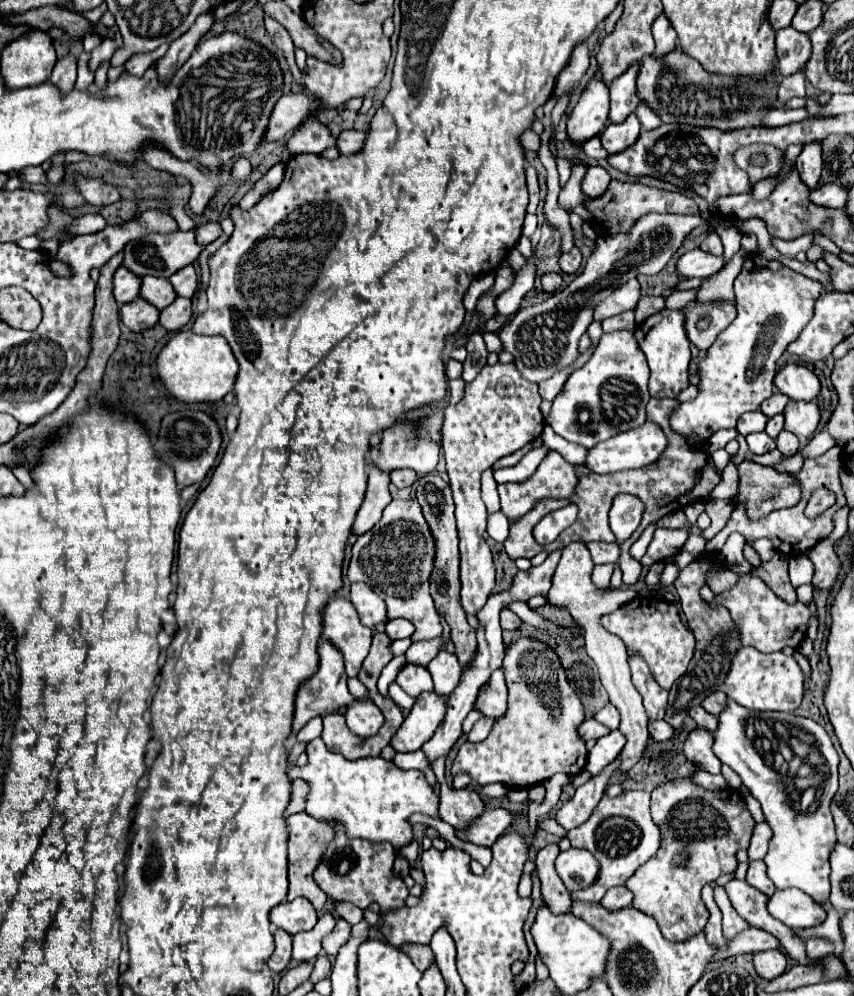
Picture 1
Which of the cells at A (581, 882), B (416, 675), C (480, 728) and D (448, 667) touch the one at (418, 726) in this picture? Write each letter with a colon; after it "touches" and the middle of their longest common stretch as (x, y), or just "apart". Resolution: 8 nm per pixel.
A: apart
B: touches (424, 692)
C: apart
D: touches (439, 694)

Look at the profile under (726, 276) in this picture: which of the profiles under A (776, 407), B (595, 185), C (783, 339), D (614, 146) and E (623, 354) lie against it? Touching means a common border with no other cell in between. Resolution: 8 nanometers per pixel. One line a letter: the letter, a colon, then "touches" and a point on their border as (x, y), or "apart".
A: apart
B: apart
C: touches (733, 288)
D: apart
E: apart

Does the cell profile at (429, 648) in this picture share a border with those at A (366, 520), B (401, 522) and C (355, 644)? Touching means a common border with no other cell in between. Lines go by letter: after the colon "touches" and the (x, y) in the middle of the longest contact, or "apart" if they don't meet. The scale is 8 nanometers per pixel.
A: apart
B: touches (427, 638)
C: apart

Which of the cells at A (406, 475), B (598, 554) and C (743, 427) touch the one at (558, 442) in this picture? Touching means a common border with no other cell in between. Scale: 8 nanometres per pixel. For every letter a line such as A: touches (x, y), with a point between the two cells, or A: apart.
A: apart
B: apart
C: apart

